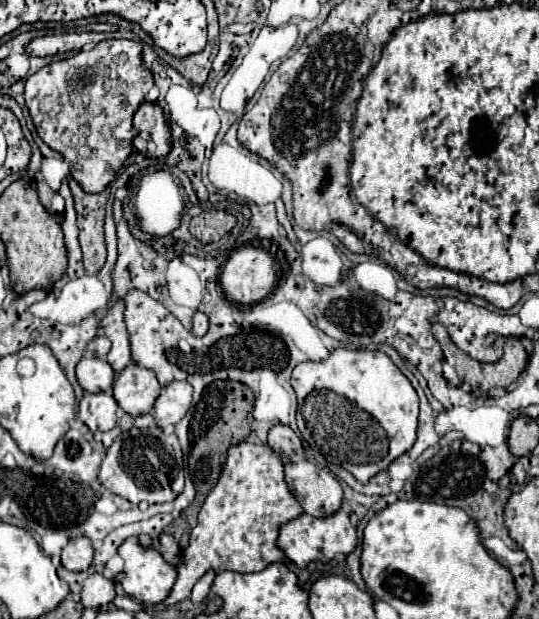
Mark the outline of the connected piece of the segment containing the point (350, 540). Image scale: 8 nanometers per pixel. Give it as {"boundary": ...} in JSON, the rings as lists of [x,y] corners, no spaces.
{"boundary":[[[338,511],[332,517],[324,517],[324,519],[302,513],[296,519],[284,523],[284,527],[280,527],[276,545],[280,547],[280,551],[284,551],[284,555],[290,563],[304,569],[304,567],[308,567],[310,561],[328,563],[336,555],[350,555],[358,545],[358,537],[356,537],[354,525],[350,523],[348,513],[344,513],[344,511]]]}

